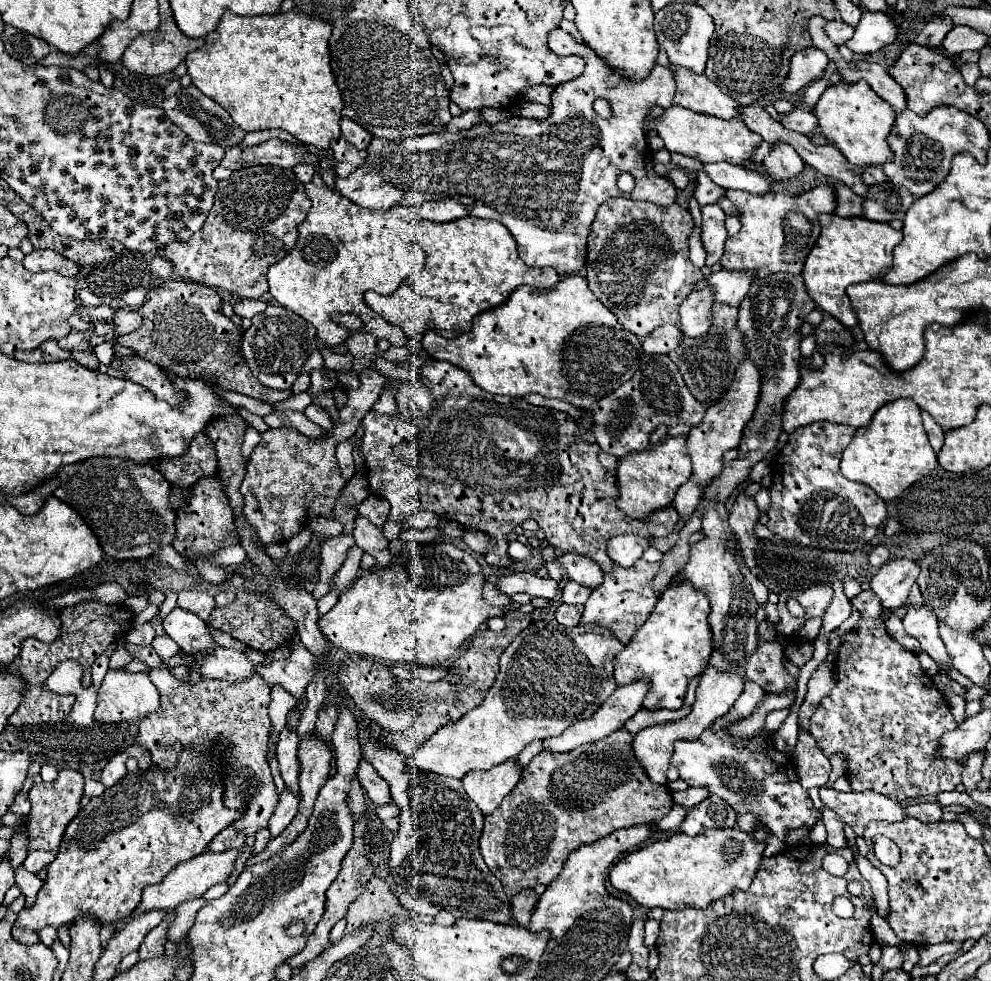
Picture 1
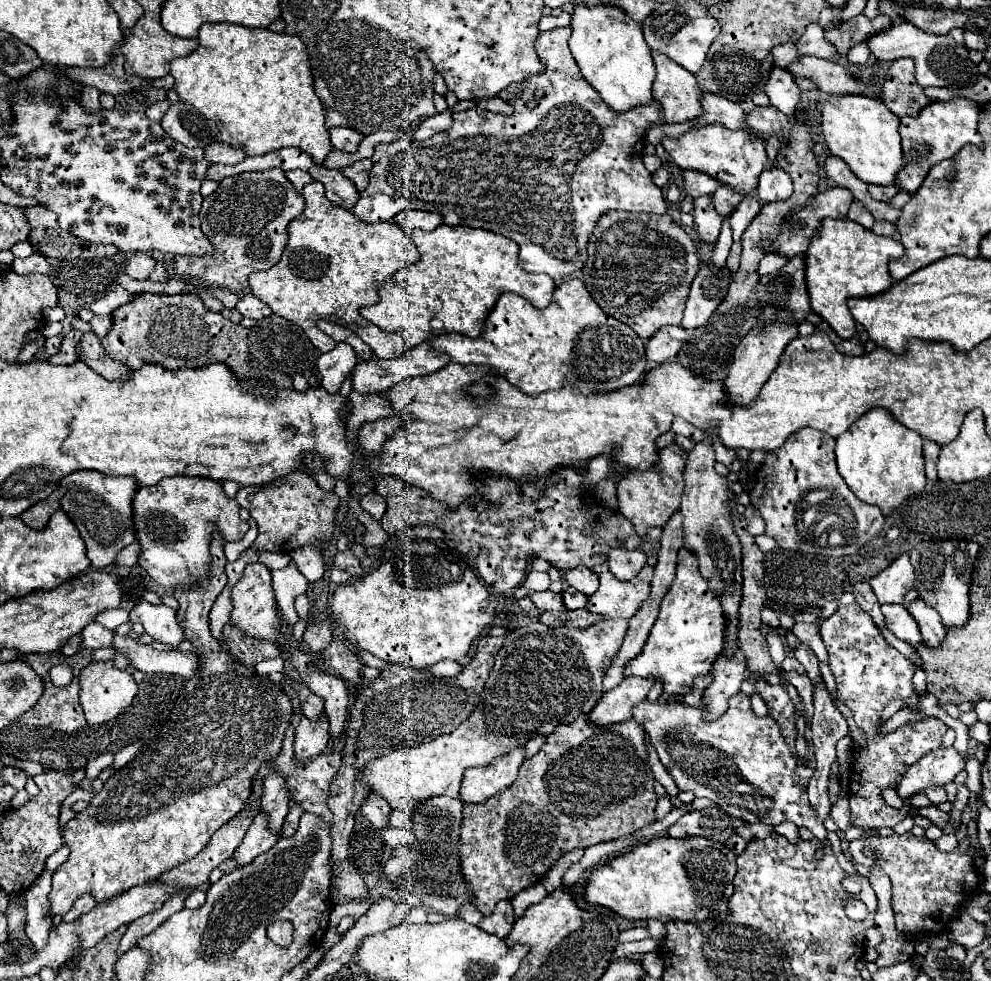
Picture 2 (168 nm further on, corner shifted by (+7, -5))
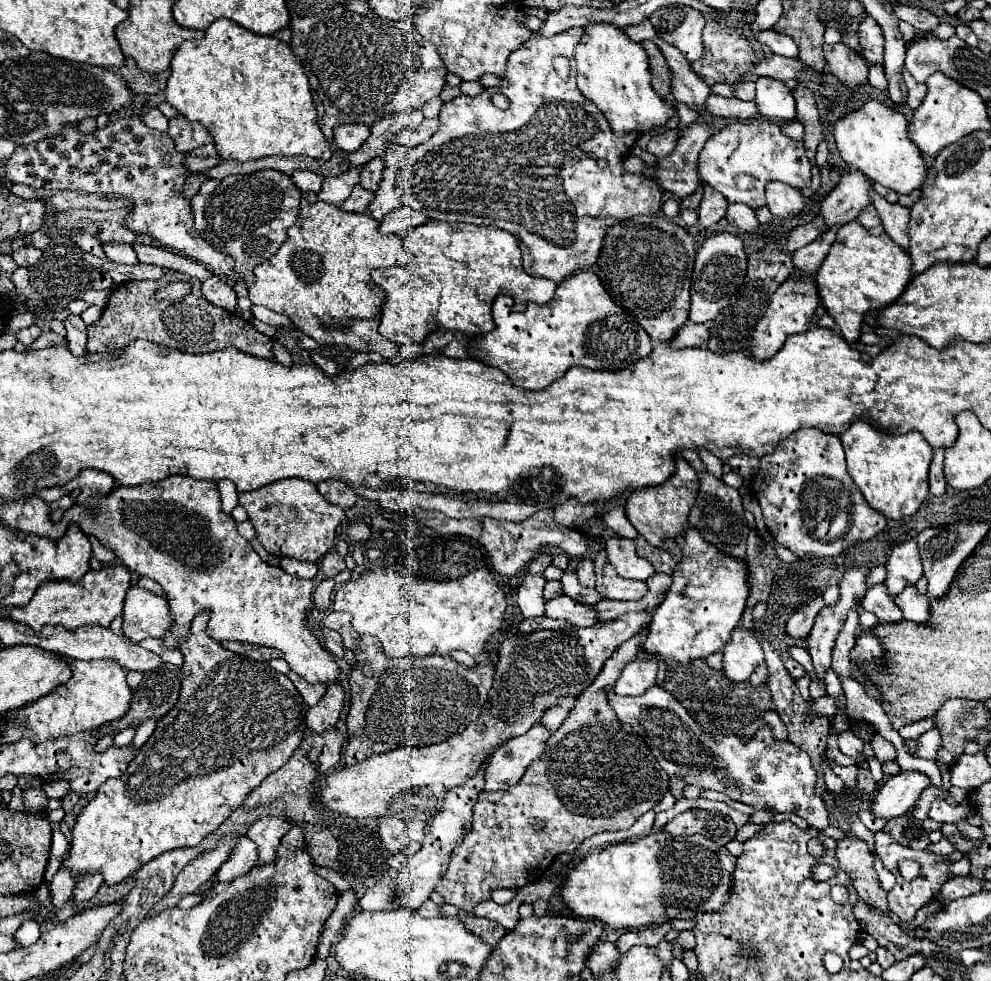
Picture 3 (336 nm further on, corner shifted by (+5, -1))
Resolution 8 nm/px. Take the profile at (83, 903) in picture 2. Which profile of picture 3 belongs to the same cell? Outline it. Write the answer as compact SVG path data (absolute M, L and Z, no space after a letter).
M83 875L75 885L75 905L81 905L91 897L95 897L101 883L103 883L103 875Z

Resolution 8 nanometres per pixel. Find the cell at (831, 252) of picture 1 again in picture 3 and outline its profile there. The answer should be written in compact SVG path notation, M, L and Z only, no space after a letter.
M851 221L839 227L837 241L817 271L817 289L827 313L835 319L849 345L859 341L863 315L895 303L915 277L907 251L893 243L887 233L871 235L861 223Z

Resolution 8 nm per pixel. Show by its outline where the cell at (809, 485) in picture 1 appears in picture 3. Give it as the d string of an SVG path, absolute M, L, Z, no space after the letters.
M799 429L781 441L773 453L761 457L753 491L773 539L801 559L835 557L847 547L875 537L887 525L881 513L867 507L867 501L847 473L839 437L819 429Z

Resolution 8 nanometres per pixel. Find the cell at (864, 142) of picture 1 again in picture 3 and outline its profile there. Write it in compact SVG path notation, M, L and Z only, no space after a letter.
M869 101L861 109L837 121L835 141L845 163L855 165L873 183L881 183L899 195L909 195L913 189L921 189L925 183L927 163L919 147L907 137L905 115L893 107L883 105L881 101Z

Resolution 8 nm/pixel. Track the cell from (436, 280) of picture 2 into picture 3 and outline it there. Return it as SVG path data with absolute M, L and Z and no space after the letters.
M427 221L409 229L403 235L403 243L409 255L403 267L371 271L375 285L387 293L381 307L379 333L397 345L409 341L423 343L425 337L437 329L465 331L467 335L493 331L491 305L499 293L539 305L545 305L555 295L555 281L535 279L525 273L519 239L503 229Z

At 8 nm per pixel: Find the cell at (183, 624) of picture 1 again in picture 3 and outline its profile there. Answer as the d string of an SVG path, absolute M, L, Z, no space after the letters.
M131 587L125 595L123 633L133 643L145 637L161 637L171 625L171 613L165 597L153 595L141 587Z

